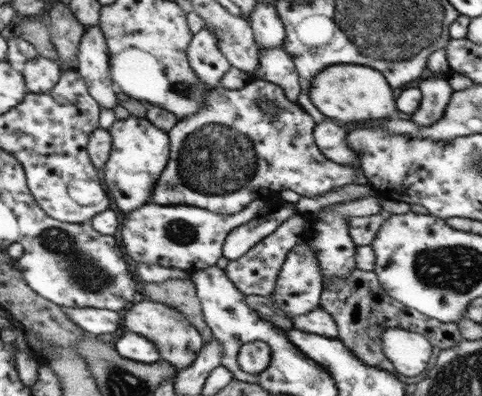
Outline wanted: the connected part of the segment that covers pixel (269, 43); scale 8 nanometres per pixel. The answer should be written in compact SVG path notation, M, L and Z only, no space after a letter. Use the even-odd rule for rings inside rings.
M256 3L254 12L246 20L253 29L254 40L260 49L282 46L285 29L274 6Z

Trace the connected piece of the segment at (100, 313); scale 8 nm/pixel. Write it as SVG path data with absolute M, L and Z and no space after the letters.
M64 308L65 313L82 330L92 334L110 334L121 324L122 316L113 310L103 308Z

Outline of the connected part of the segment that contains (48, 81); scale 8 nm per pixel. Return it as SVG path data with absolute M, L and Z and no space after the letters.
M36 57L23 64L21 72L30 92L46 93L52 91L60 78L60 66L48 57Z

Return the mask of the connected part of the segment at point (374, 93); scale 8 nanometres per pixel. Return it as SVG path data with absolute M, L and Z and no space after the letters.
M334 64L314 76L309 88L312 104L325 117L340 122L368 122L380 118L392 118L398 114L393 88L388 86L384 76L374 68L356 64Z

